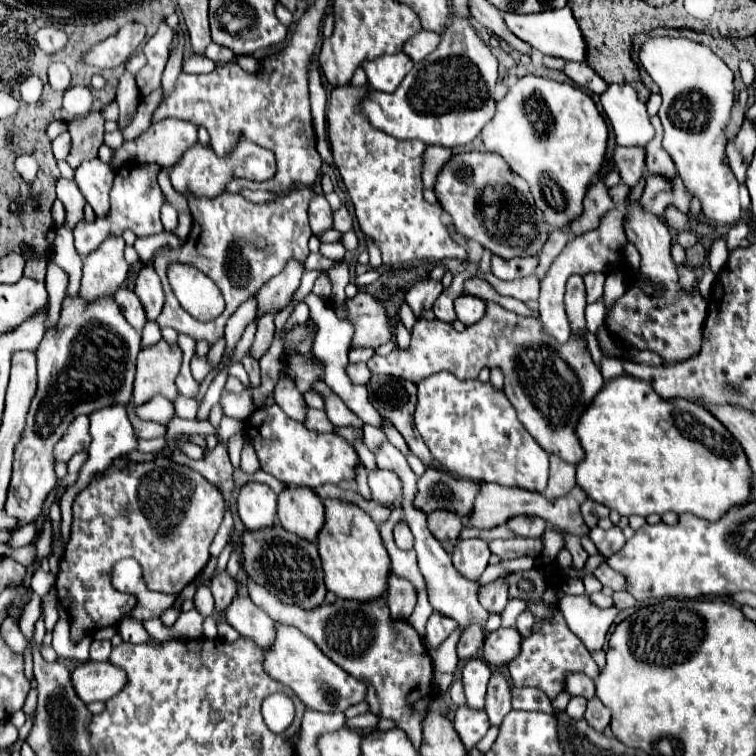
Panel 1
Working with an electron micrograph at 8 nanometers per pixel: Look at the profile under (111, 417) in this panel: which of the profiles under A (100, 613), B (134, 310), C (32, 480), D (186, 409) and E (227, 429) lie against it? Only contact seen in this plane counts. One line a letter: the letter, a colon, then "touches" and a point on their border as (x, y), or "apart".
A: touches (76, 496)
B: apart
C: touches (108, 405)
D: apart
E: apart

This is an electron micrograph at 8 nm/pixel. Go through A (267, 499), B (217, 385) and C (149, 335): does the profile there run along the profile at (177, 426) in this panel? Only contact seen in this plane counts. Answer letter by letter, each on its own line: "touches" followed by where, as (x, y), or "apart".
A: apart
B: touches (201, 420)
C: apart

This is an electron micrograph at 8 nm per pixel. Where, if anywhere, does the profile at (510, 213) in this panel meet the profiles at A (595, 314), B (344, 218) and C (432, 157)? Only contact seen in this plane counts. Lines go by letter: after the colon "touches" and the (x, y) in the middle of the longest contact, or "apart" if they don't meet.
A: apart
B: apart
C: touches (440, 169)

